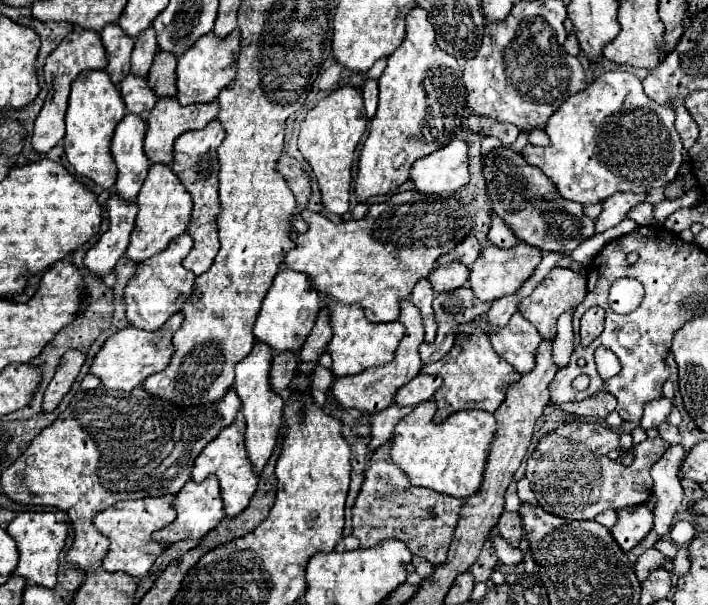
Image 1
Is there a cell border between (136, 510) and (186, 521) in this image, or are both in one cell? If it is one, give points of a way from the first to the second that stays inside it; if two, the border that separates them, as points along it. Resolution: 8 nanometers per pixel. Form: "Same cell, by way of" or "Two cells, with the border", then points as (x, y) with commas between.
Two cells, with the border (168, 545), (166, 542), (155, 542), (151, 536), (156, 531), (172, 523), (177, 517), (177, 513), (173, 509), (175, 494)

